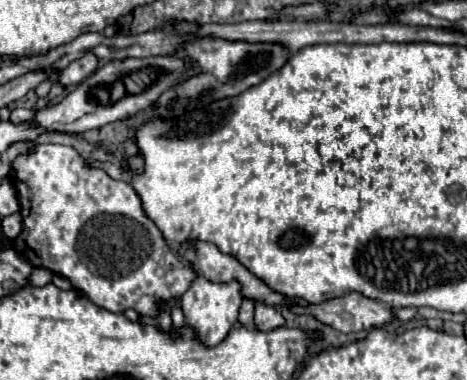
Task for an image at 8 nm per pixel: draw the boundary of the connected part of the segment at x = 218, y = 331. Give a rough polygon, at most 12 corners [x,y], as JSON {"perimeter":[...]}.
{"perimeter":[[199,276],[181,296],[185,322],[215,346],[237,322],[239,280]]}

